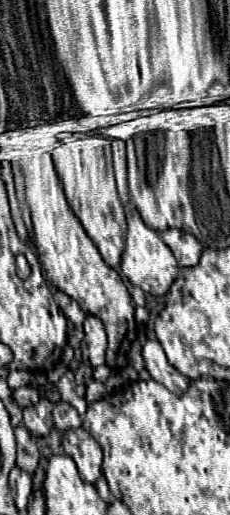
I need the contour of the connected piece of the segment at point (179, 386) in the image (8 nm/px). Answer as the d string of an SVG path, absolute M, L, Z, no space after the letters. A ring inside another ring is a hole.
M159 341L145 343L143 359L145 359L145 367L151 373L151 377L157 383L165 385L173 395L181 395L189 387L189 379L185 375L181 375L173 365L169 365Z

